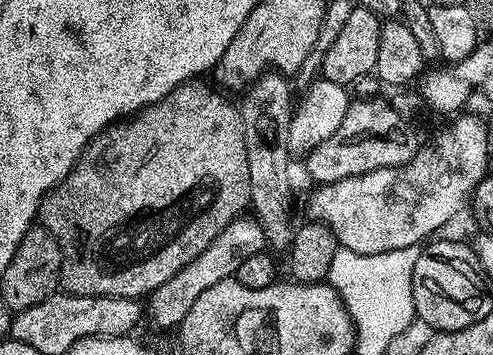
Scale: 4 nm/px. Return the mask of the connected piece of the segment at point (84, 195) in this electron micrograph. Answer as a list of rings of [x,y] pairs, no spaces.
[[[199,79],[186,81],[169,91],[169,95],[165,95],[157,103],[147,105],[138,113],[114,121],[106,129],[102,129],[84,147],[83,154],[75,160],[75,166],[71,168],[69,175],[65,175],[65,179],[57,182],[43,196],[37,217],[42,228],[48,229],[53,239],[57,239],[57,247],[63,256],[59,268],[59,284],[66,292],[76,297],[146,298],[154,289],[161,287],[161,283],[173,279],[173,275],[177,275],[177,271],[181,271],[185,263],[197,259],[197,255],[201,255],[201,251],[205,251],[205,247],[209,247],[209,243],[213,243],[213,239],[217,239],[217,235],[221,235],[221,231],[225,231],[225,227],[229,227],[229,223],[233,223],[248,208],[250,181],[240,110],[234,104],[231,106],[217,90],[210,89],[203,83]]]

